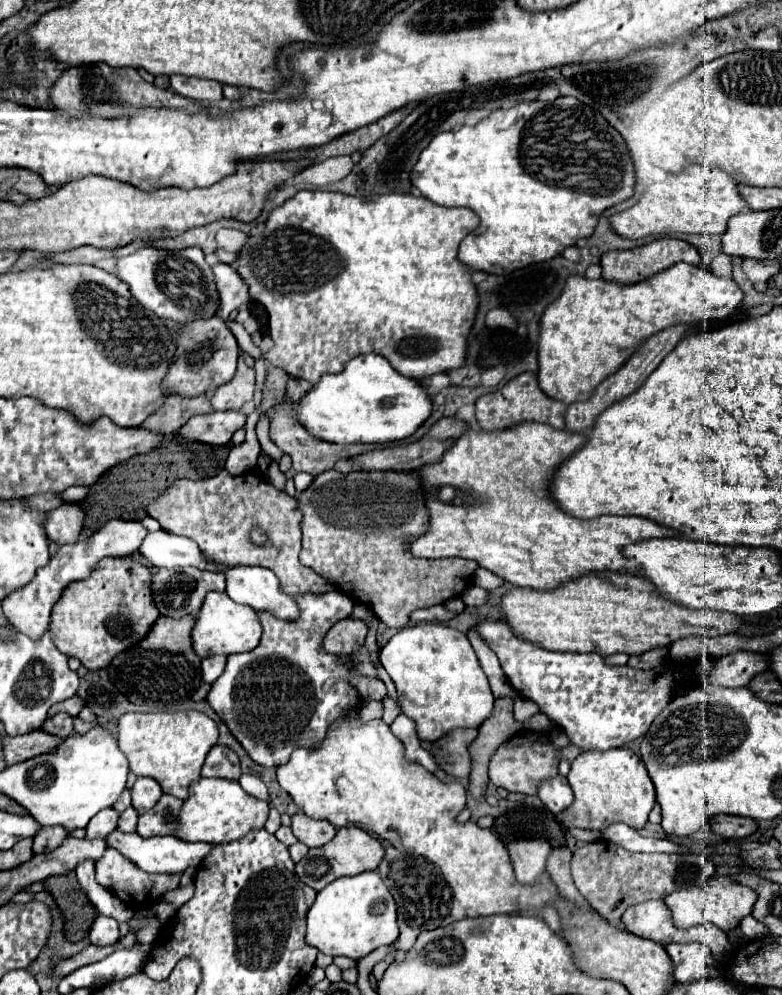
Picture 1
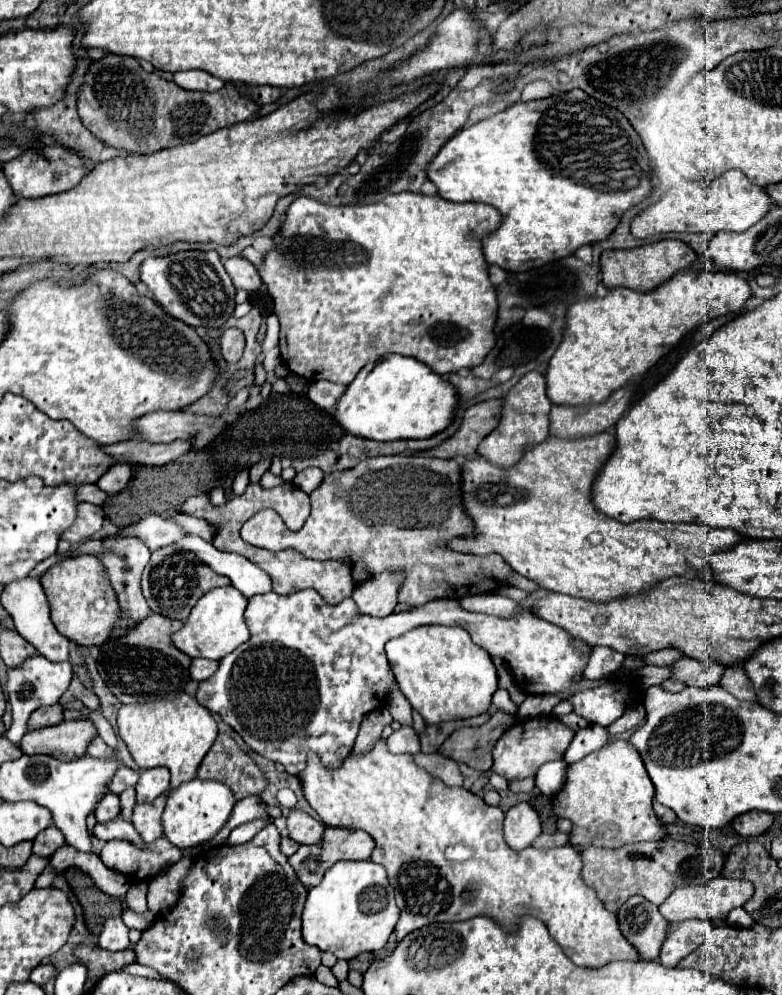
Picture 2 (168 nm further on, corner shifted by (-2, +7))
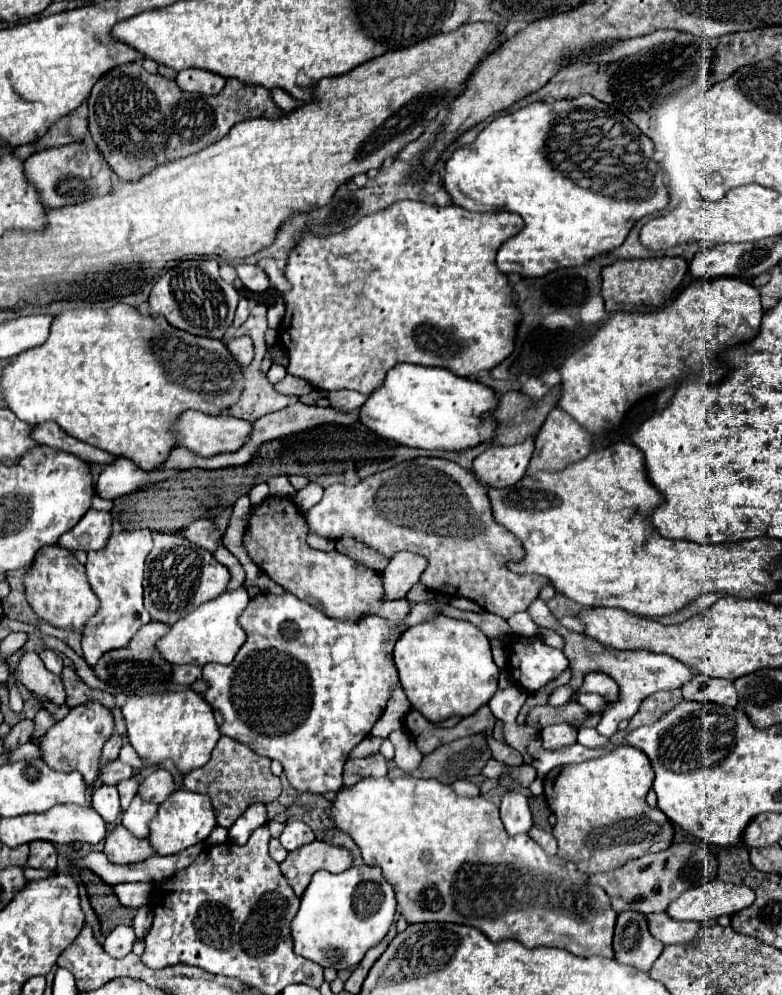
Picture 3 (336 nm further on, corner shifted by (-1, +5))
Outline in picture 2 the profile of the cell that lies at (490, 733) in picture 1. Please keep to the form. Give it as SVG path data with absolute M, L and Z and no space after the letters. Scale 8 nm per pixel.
M491 710L489 722L485 722L483 726L477 726L477 728L455 730L445 740L445 744L441 746L439 752L457 762L465 762L467 766L471 766L479 772L487 772L487 770L491 770L491 764L493 764L491 750L493 750L495 742L515 720L517 718L509 712Z

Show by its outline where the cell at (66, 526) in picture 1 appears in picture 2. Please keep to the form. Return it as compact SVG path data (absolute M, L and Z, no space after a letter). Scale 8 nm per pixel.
M81 502L81 504L77 504L77 518L75 518L73 526L67 528L61 534L61 538L69 540L71 544L77 544L83 538L95 534L101 528L101 524L103 524L103 508L95 506L95 504Z

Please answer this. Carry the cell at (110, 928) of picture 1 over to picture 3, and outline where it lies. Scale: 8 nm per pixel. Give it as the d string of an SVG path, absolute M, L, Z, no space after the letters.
M116 926L104 940L104 950L112 958L124 958L132 952L132 946L136 942L134 930L130 926Z

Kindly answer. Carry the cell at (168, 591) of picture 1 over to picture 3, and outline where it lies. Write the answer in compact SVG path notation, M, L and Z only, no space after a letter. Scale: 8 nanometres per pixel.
M154 534L154 550L146 560L146 588L144 606L154 622L174 624L176 620L190 614L200 604L214 600L222 594L230 582L230 572L222 566L212 552L198 548L194 544L178 546L186 542L178 534Z

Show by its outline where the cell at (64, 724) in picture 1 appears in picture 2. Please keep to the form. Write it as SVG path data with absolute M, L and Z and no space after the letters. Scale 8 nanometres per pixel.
M53 704L53 706L43 706L39 710L35 710L29 718L29 730L35 728L45 728L45 726L55 726L63 722L63 706L61 704Z

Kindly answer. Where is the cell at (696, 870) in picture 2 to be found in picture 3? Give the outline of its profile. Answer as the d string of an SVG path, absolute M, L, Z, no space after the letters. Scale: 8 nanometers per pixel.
M690 842L684 844L672 844L668 850L662 850L658 854L646 854L638 860L630 860L622 868L610 872L610 874L596 874L590 876L590 884L602 886L608 896L612 898L612 908L616 912L634 910L640 914L650 912L664 912L670 904L670 900L678 898L682 892L696 888L716 876L716 860L704 856L702 852L696 852L696 846Z

